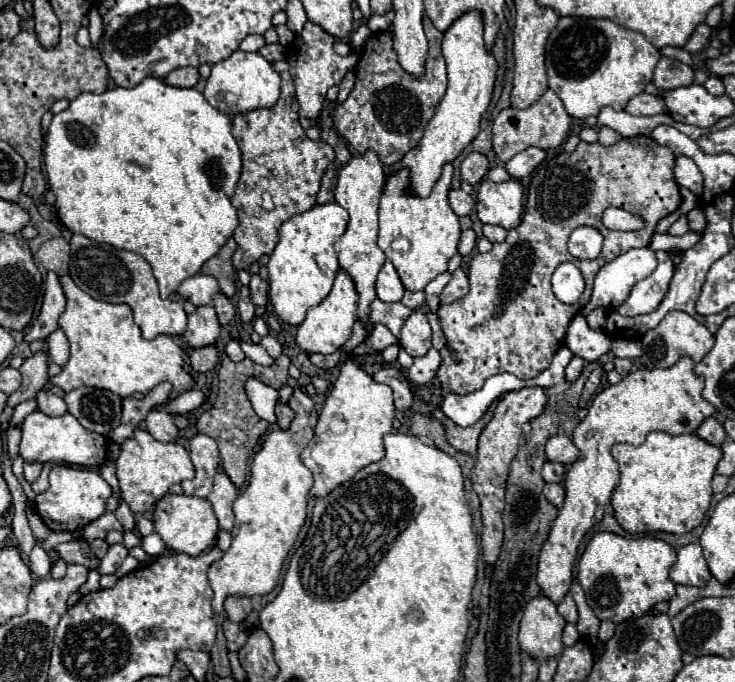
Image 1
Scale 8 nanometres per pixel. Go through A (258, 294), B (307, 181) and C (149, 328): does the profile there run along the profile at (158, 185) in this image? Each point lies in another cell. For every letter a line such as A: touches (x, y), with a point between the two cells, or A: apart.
A: apart
B: touches (238, 178)
C: touches (130, 251)

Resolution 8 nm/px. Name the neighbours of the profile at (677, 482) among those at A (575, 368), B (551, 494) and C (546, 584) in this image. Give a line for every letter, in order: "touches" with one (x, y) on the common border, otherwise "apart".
A: apart
B: apart
C: touches (637, 445)

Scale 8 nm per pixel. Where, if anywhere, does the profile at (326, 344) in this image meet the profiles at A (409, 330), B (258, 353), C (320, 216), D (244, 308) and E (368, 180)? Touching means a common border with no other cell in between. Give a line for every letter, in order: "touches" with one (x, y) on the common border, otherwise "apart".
A: apart
B: apart
C: touches (322, 300)
D: apart
E: touches (355, 288)

